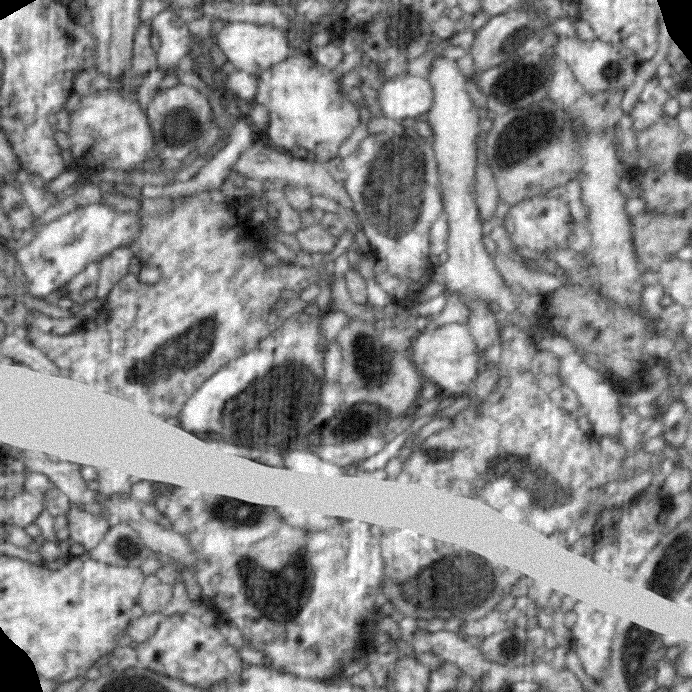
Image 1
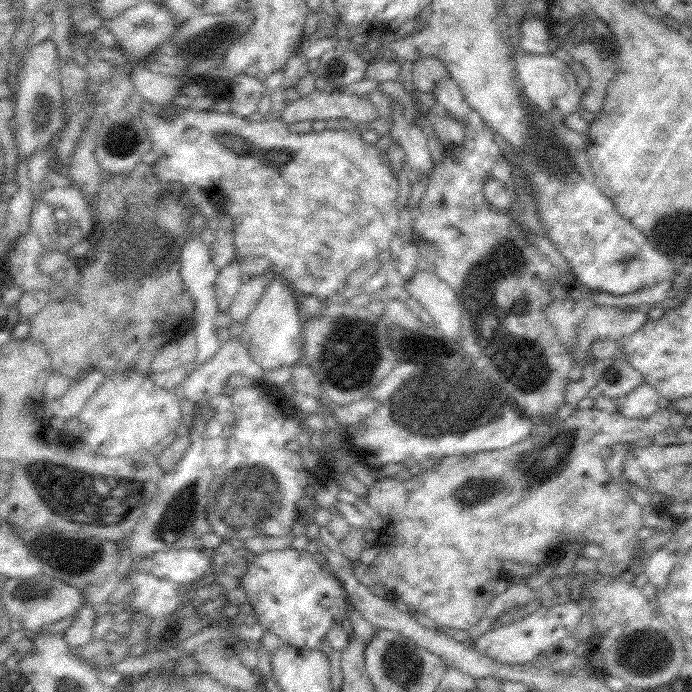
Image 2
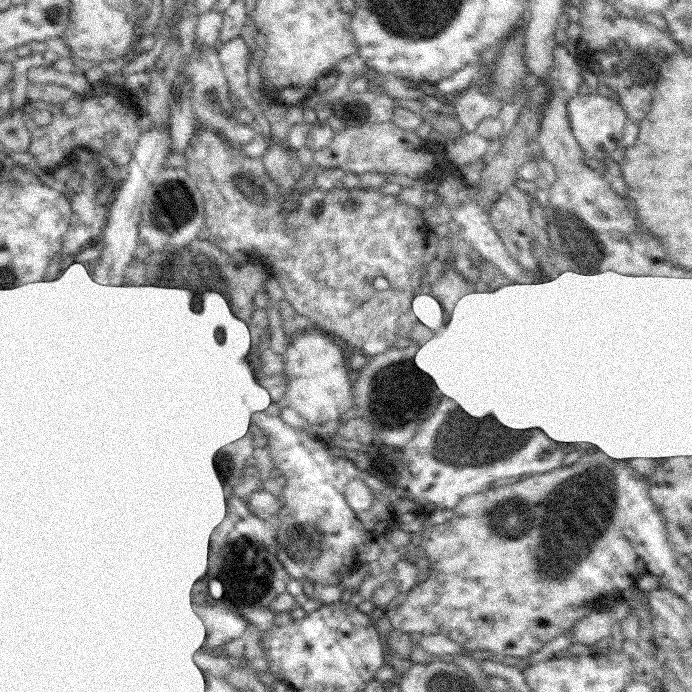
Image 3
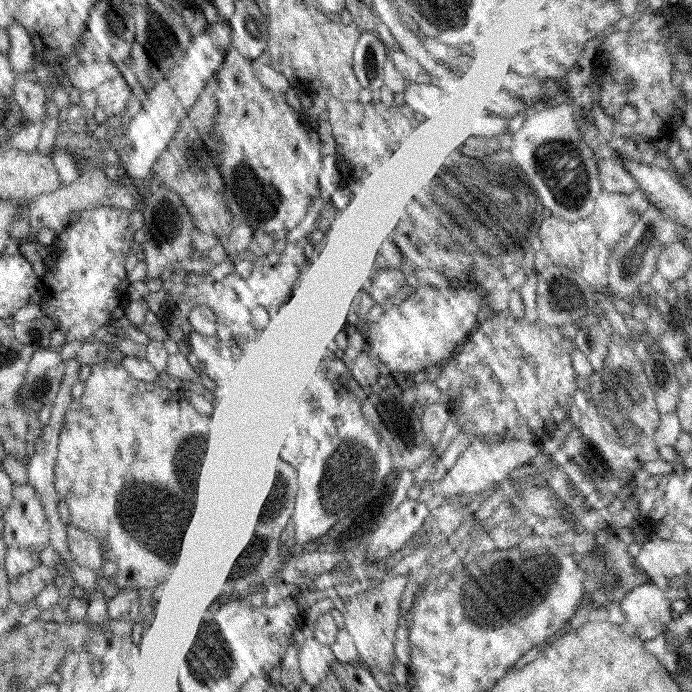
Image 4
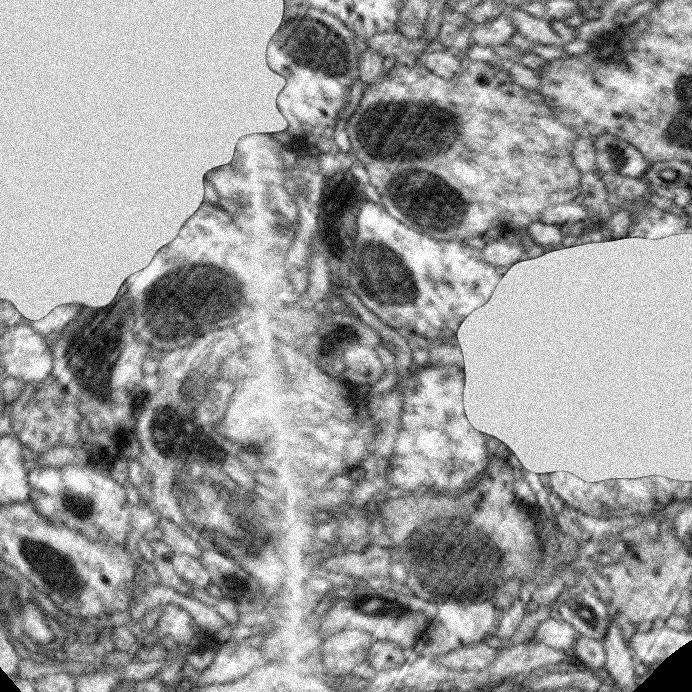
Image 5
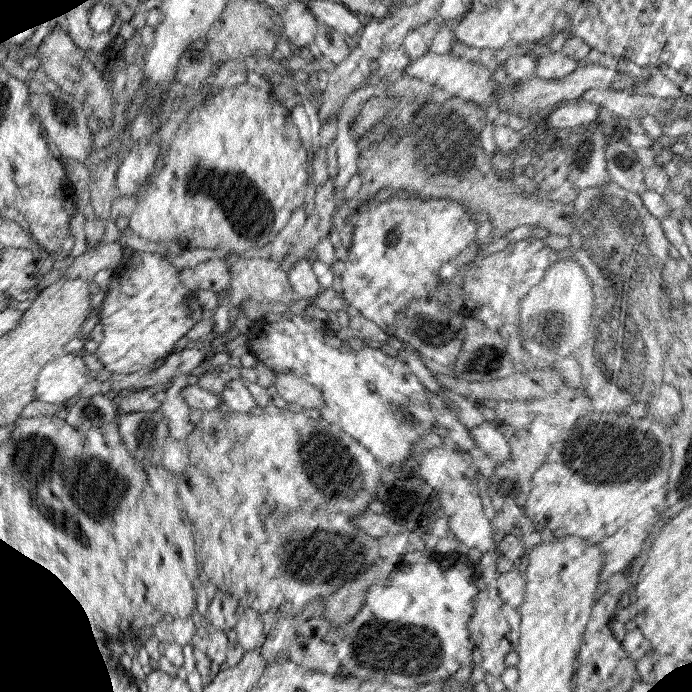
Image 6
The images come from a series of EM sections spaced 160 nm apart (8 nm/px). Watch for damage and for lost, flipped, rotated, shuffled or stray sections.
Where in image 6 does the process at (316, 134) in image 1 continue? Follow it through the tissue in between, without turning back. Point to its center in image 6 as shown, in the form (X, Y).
(149, 316)

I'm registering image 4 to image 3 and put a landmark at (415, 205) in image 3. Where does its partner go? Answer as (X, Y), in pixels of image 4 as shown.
(562, 436)

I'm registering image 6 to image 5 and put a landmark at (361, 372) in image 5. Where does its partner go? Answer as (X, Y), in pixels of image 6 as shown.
(447, 338)

